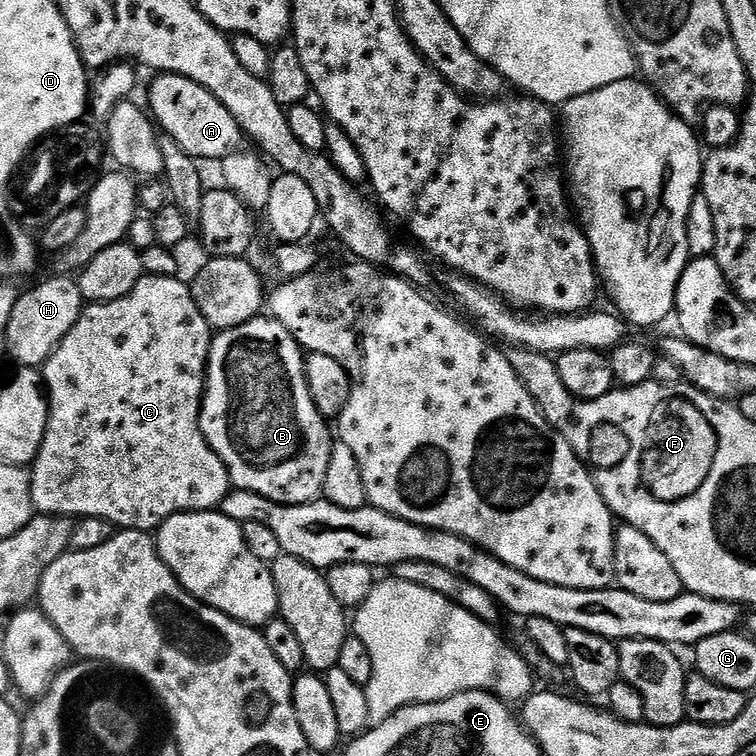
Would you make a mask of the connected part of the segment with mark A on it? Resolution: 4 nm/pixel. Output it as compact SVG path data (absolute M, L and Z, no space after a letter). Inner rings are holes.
M173 72L157 75L155 79L148 88L147 107L159 131L173 139L186 155L200 162L222 162L241 151L240 143L246 140L244 132L238 122L234 122L234 114L230 114L230 110L226 110L226 106L222 106L222 102L218 102L210 90L185 76L175 76Z

